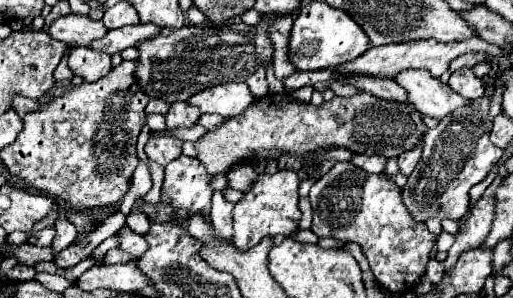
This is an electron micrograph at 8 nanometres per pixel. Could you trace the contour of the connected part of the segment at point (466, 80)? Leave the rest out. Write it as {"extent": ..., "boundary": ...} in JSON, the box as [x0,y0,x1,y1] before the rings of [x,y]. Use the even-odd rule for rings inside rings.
{"extent":[448,69,484,99],"boundary":[[[462,69],[462,71],[454,71],[450,75],[448,85],[462,97],[466,99],[478,99],[484,95],[484,85],[482,81],[472,73],[472,69]]]}

